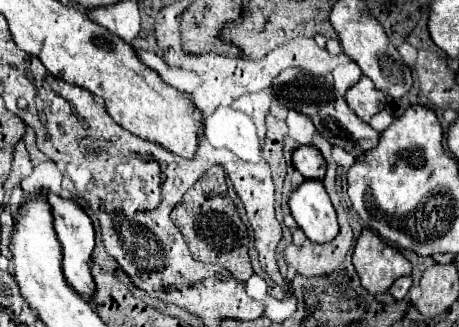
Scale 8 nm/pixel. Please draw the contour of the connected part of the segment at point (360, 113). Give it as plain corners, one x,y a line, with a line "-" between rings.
366,76
360,78
358,84
354,84
348,92
346,92
346,102
350,106
350,110
364,122
370,122
370,118
374,114
378,114
384,106
386,106
386,96
384,92
376,90
376,86
372,84
372,80
368,80

